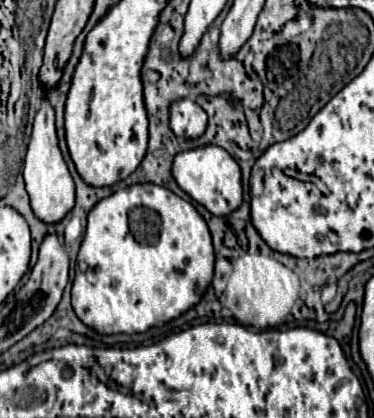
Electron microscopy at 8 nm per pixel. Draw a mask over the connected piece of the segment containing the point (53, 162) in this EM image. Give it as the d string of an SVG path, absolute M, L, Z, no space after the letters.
M43 93L41 99L43 99L43 105L41 105L37 117L35 117L35 123L33 123L33 135L31 135L31 141L29 141L27 155L25 155L23 177L25 177L25 189L29 193L33 213L43 223L53 225L53 223L59 223L73 209L73 205L75 205L75 183L73 183L73 177L67 169L63 153L57 145L53 107L51 107L45 93Z

